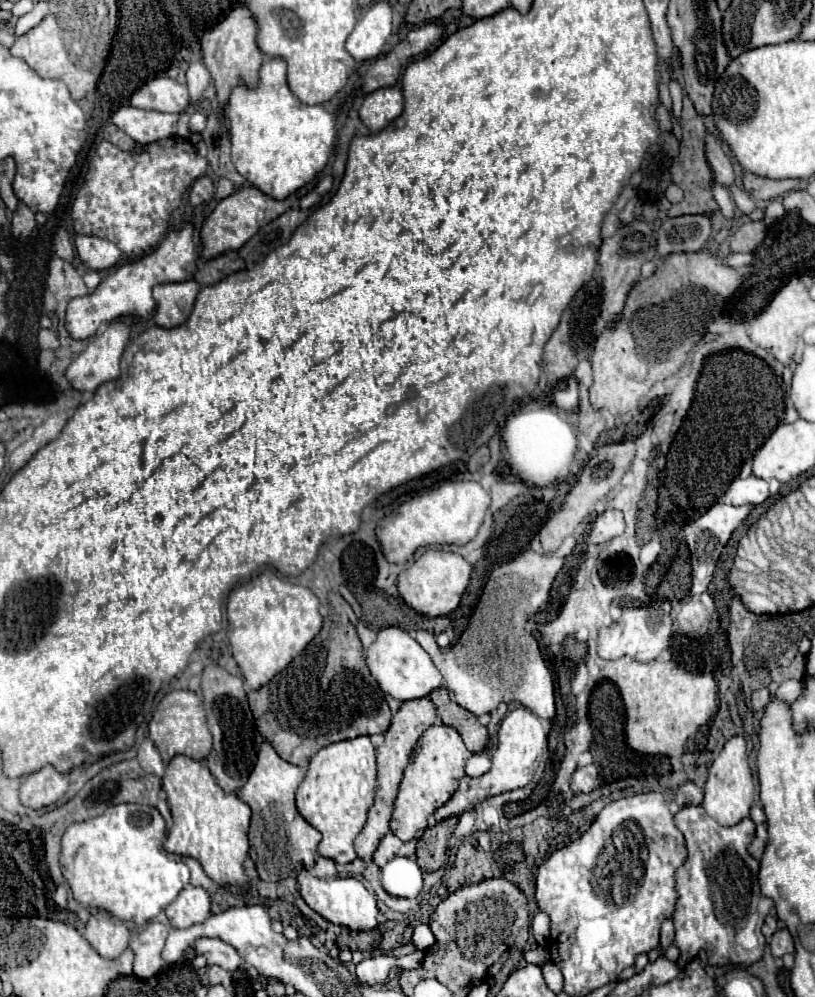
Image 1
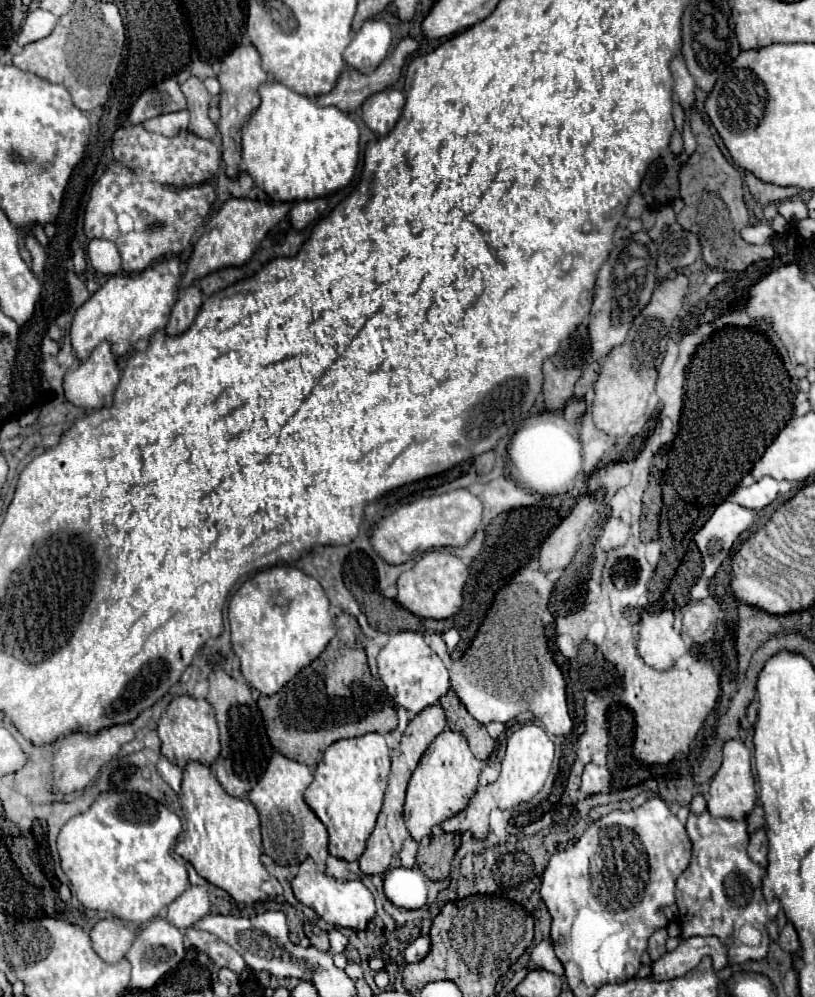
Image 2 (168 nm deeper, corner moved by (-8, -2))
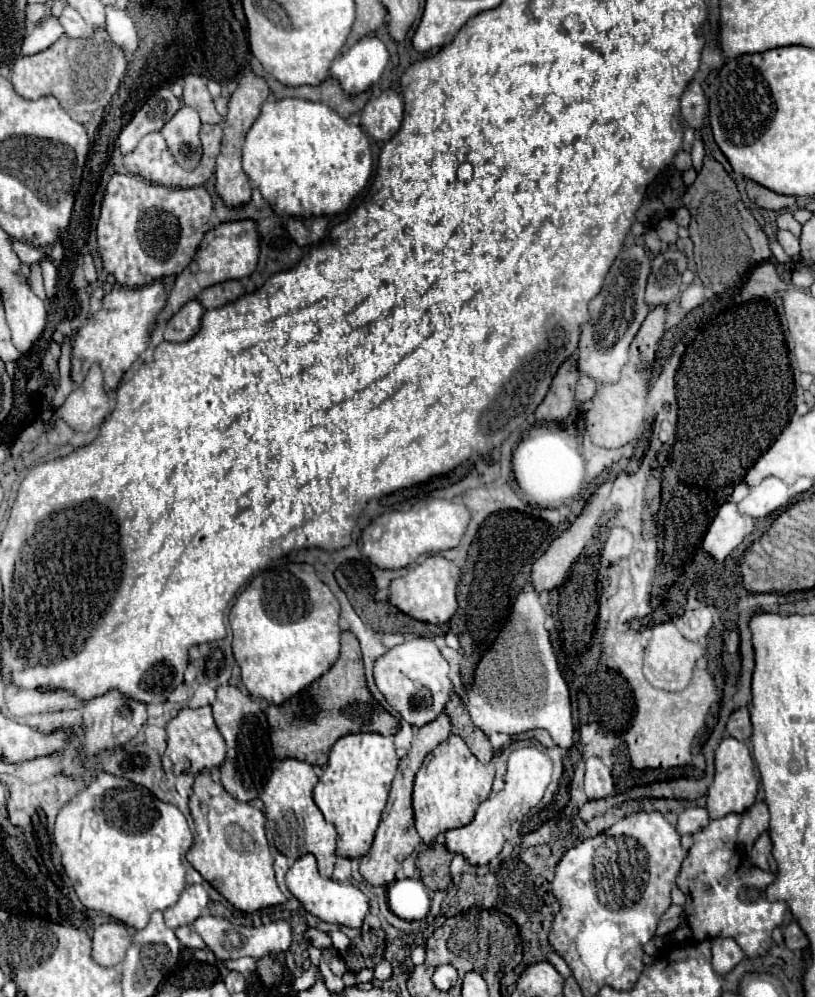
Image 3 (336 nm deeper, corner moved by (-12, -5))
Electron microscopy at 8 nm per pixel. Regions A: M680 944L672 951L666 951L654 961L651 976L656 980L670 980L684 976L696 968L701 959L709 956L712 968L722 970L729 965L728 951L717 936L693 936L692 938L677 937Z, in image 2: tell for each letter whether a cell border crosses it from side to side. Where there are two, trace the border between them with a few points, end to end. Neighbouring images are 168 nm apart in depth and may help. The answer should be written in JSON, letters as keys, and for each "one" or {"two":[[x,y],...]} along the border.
{"A":"one"}

